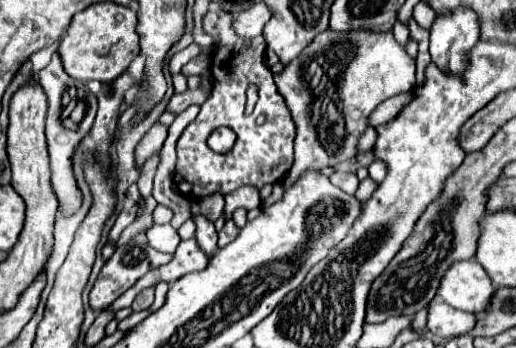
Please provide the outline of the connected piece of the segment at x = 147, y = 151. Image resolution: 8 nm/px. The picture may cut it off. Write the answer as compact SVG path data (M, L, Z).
M154 125L146 135L144 139L140 141L140 145L136 147L136 163L138 167L142 167L142 163L152 157L154 153L158 153L164 145L164 139L168 135L168 127L166 125Z

